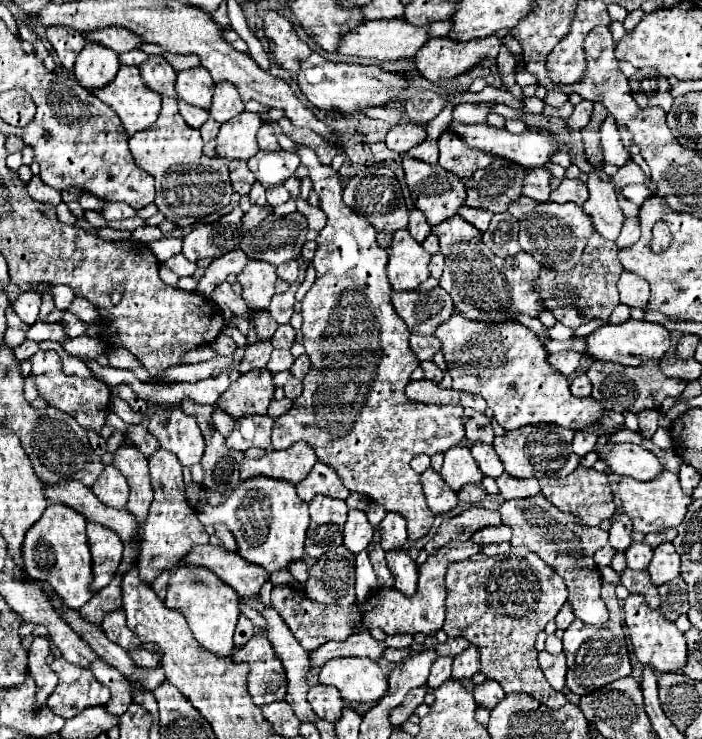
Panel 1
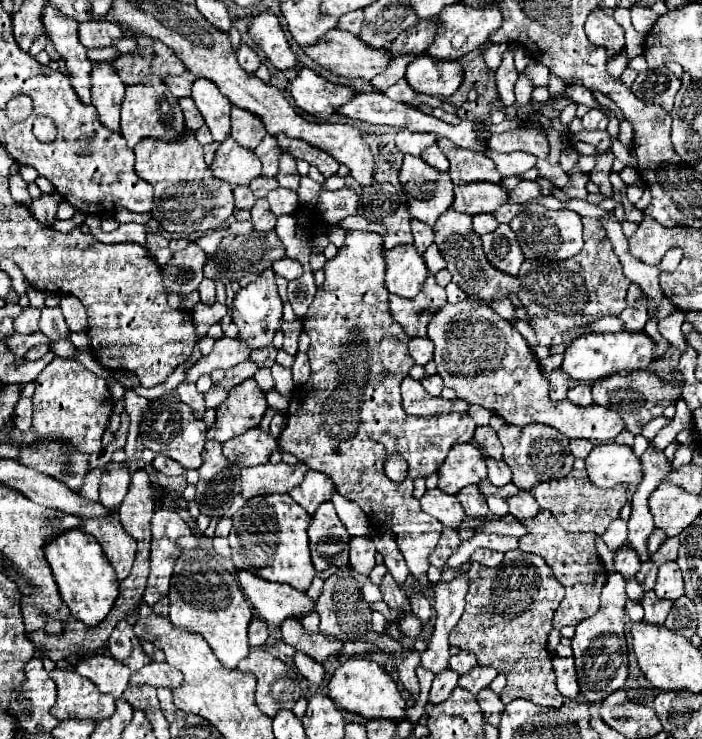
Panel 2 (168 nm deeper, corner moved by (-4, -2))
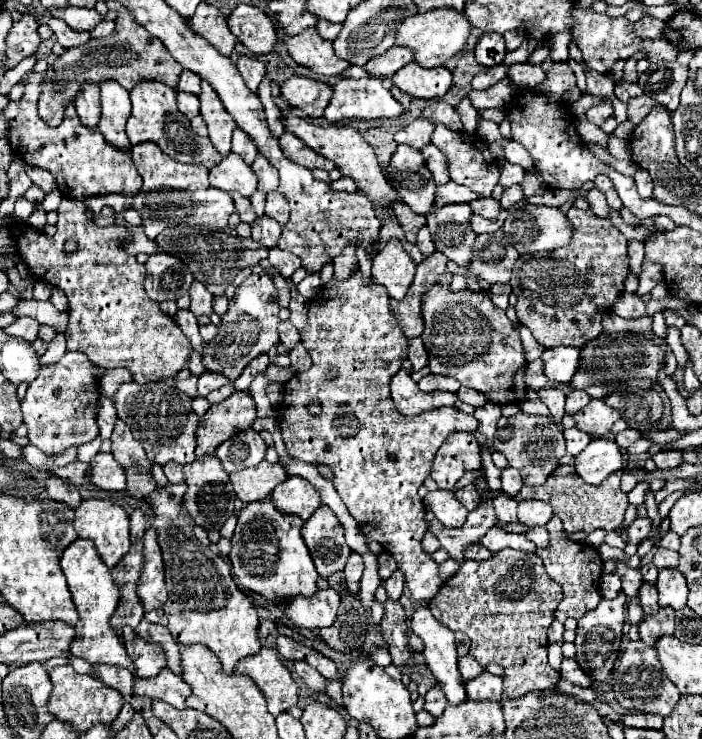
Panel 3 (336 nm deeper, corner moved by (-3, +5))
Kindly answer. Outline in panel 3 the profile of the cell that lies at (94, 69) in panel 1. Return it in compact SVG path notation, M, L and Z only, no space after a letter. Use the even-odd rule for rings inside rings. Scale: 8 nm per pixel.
M102 81L100 83L100 105L102 105L102 115L98 129L104 135L110 145L118 149L130 147L130 141L126 137L124 125L126 119L130 117L130 97L128 91L122 89L116 81Z

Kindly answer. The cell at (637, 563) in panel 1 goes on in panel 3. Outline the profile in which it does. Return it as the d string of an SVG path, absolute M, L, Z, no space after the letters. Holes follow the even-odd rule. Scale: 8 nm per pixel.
M646 581L642 583L640 603L642 603L642 609L644 609L646 615L652 615L652 613L656 613L660 609L660 605L658 605L658 591L656 591L654 585L650 585Z

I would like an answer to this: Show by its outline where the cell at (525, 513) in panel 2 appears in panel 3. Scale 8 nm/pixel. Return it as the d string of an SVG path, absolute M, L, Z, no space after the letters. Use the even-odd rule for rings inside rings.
M520 501L518 503L518 521L524 523L526 527L546 525L552 515L554 511L550 509L550 505L542 501Z

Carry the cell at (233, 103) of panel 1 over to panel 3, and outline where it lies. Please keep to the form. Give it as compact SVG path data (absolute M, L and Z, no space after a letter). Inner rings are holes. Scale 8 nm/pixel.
M234 129L234 135L232 135L232 151L238 153L248 165L252 165L258 149L254 145L254 141L250 141L250 137L246 137L246 133L242 133L242 129Z

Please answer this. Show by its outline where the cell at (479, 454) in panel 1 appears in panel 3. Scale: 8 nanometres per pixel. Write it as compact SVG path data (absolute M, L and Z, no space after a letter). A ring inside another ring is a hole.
M504 467L500 479L502 479L502 491L508 495L516 495L522 487L522 477L514 467Z

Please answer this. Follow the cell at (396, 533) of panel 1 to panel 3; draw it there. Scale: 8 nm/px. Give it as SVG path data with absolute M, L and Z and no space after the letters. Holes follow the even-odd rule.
M396 569L396 571L384 581L384 587L386 587L386 591L388 591L388 599L400 599L402 589L404 589L404 577L402 577L402 571Z

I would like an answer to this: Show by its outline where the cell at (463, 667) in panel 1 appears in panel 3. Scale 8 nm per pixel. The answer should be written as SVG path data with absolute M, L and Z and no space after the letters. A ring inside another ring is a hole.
M482 671L476 679L466 681L466 695L468 699L494 699L498 701L502 695L502 679Z

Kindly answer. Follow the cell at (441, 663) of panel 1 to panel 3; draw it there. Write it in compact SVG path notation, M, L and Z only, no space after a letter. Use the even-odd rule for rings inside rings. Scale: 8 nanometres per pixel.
M434 685L426 695L424 695L424 711L428 711L430 715L434 715L434 717L438 717L438 715L442 715L442 711L444 711L444 707L448 705L448 701L446 701L446 695L442 693L442 685Z

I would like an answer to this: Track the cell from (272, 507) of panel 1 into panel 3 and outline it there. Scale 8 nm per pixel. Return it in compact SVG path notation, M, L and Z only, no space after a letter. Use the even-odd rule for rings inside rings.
M272 501L248 503L238 515L238 525L232 537L230 561L236 583L244 589L262 593L270 601L288 599L298 593L310 597L316 591L318 573L310 551L302 541L302 525L304 521L300 517L278 513Z

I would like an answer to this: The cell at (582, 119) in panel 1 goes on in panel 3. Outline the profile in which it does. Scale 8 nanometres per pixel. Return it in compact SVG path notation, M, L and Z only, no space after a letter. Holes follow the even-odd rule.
M596 105L596 107L590 107L588 111L586 111L586 117L588 117L588 121L590 123L594 123L594 125L602 125L608 117L612 115L612 105Z

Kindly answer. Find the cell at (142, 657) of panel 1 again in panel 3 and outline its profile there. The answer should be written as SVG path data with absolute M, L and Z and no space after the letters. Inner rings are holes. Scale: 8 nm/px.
M164 667L156 677L148 677L148 679L134 679L134 693L138 695L146 695L146 697L158 697L170 705L174 705L176 709L184 709L184 701L190 695L190 685L186 685L186 681L172 673L168 667Z

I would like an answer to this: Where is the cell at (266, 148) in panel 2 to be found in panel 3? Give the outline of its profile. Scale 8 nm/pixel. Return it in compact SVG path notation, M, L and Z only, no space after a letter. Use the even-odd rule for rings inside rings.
M262 153L256 155L252 169L258 175L258 189L268 193L278 187L278 169L274 169L270 163L266 163L266 157L262 157Z

